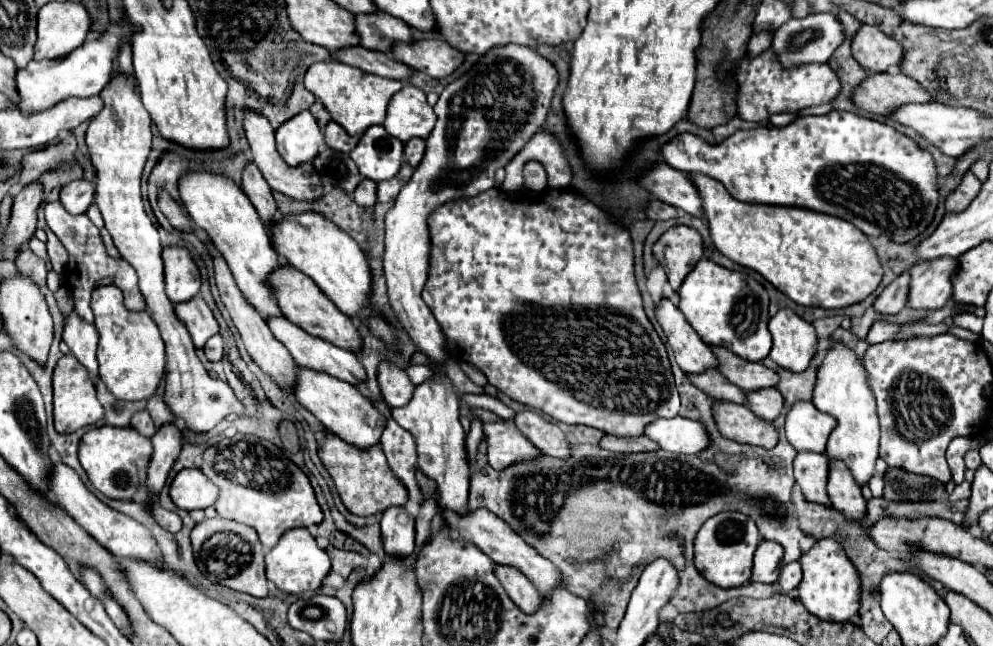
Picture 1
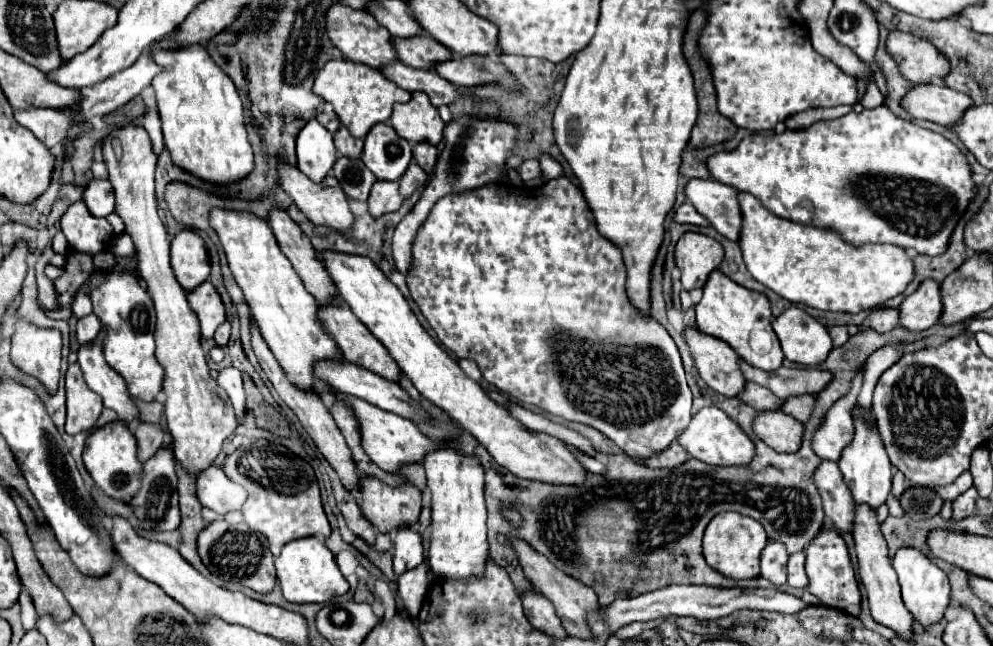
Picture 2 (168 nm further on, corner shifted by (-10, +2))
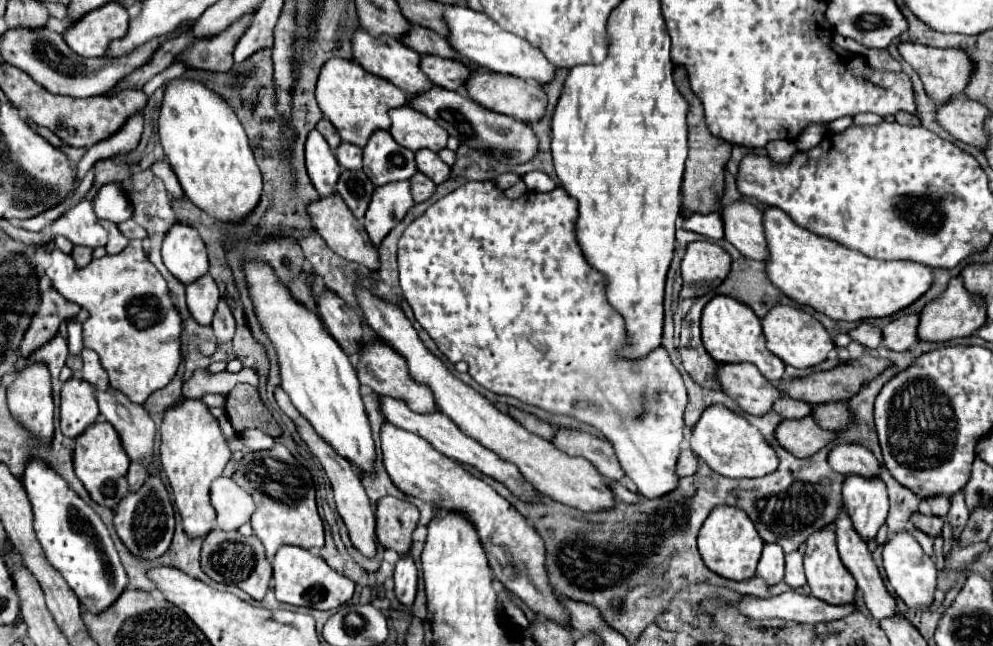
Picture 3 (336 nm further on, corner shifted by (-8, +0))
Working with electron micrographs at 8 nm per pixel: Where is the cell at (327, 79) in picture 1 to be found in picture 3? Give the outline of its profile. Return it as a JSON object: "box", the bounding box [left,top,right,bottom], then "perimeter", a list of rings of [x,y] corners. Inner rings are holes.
{"box":[315,58,407,148],"perimeter":[[[333,58],[321,68],[315,94],[323,116],[331,120],[341,138],[361,148],[367,144],[367,140],[375,130],[389,130],[391,126],[389,108],[407,104],[407,94],[403,90],[397,90],[397,86],[393,86],[391,82],[385,82],[385,78],[365,72],[353,60],[341,58]]]}

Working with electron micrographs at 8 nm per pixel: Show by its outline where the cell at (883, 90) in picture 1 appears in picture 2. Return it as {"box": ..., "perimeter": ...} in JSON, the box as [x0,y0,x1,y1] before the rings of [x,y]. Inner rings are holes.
{"box":[901,82,973,126],"perimeter":[[[933,82],[915,84],[901,98],[901,106],[907,114],[941,126],[951,126],[971,104],[973,100],[967,94],[959,94],[957,90]]]}

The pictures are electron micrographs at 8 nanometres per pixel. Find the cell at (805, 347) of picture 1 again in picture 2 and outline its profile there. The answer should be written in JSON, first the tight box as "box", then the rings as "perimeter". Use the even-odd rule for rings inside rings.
{"box":[773,306,833,364],"perimeter":[[[797,306],[781,312],[781,316],[773,320],[773,330],[781,342],[785,358],[797,364],[821,364],[833,348],[827,328]]]}

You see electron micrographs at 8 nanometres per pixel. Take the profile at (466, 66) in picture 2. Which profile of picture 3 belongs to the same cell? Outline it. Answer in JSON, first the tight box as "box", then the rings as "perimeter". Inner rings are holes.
{"box":[465,70,547,122],"perimeter":[[[473,70],[469,82],[465,82],[465,90],[469,98],[473,98],[477,104],[485,106],[487,110],[493,110],[497,114],[511,116],[521,122],[539,122],[545,116],[547,108],[547,94],[533,82],[525,82],[521,78],[513,78],[507,74],[493,74],[489,70]]]}

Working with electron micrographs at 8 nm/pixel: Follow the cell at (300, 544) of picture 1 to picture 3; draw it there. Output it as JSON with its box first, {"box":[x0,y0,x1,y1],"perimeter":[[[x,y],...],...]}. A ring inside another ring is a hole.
{"box":[273,546,355,610],"perimeter":[[[281,546],[273,560],[273,590],[279,602],[293,606],[309,606],[315,610],[333,610],[351,600],[355,582],[335,572],[317,554],[301,550],[297,546]]]}

